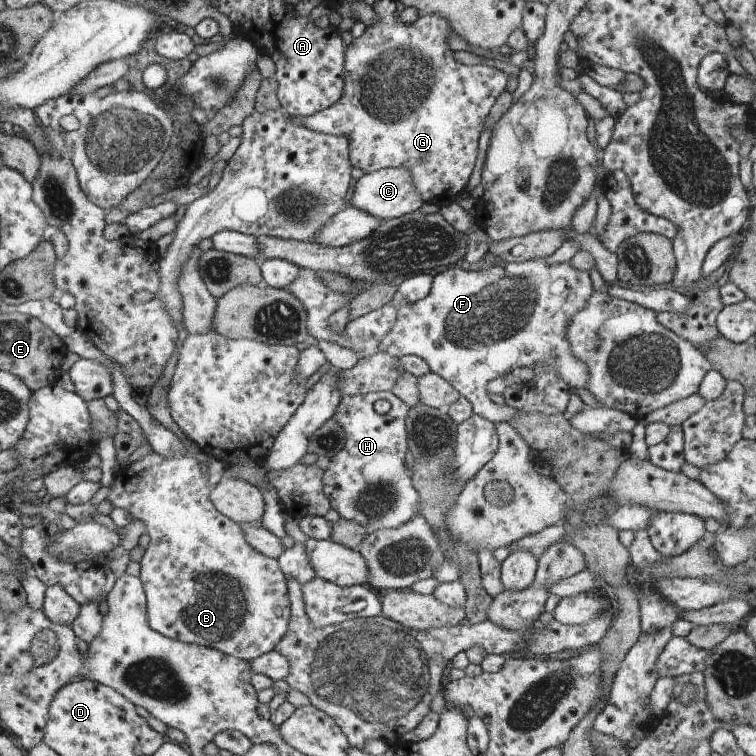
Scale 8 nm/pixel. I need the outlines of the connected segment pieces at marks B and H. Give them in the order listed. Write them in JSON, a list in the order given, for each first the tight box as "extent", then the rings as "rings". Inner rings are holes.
[{"extent":[107,453,292,662],"rings":[[[152,453],[115,470],[107,500],[114,508],[124,508],[134,519],[144,522],[145,534],[151,538],[140,562],[139,576],[148,599],[150,626],[168,638],[208,646],[252,662],[262,654],[274,651],[274,646],[288,632],[292,613],[288,580],[277,559],[254,550],[241,526],[214,506],[209,498],[211,489],[196,459],[190,456],[162,458],[160,454]]]},{"extent":[322,391,420,533],"rings":[[[378,391],[376,393],[354,394],[354,396],[343,396],[334,413],[334,420],[338,426],[345,430],[346,444],[344,448],[336,453],[329,460],[328,468],[325,469],[325,476],[322,478],[325,494],[329,502],[342,519],[354,520],[367,526],[368,533],[379,528],[396,528],[400,524],[412,520],[420,512],[418,492],[412,490],[412,482],[408,476],[408,470],[404,466],[406,456],[406,434],[404,430],[408,418],[409,405],[401,398],[394,396],[392,391]],[[378,400],[387,400],[390,403],[390,410],[386,414],[379,414],[374,409]]]}]

